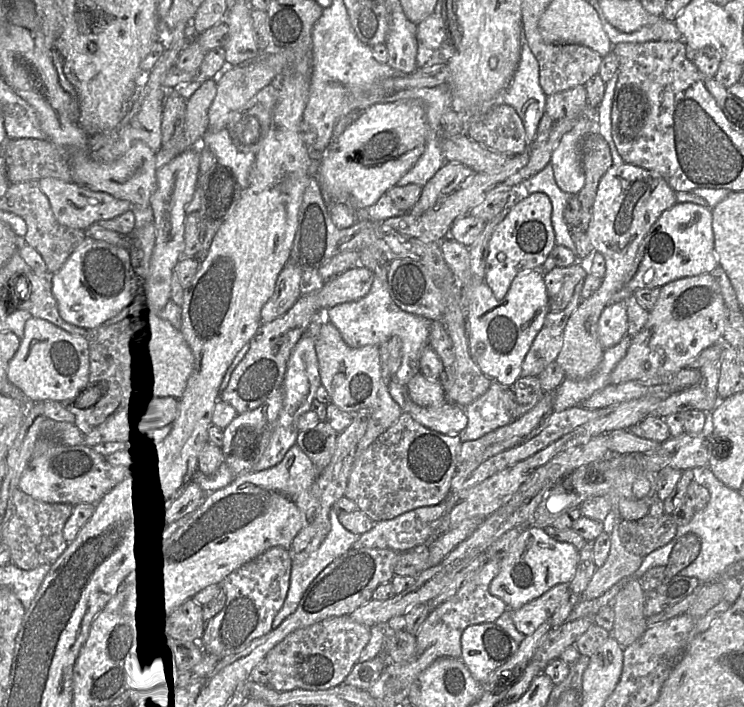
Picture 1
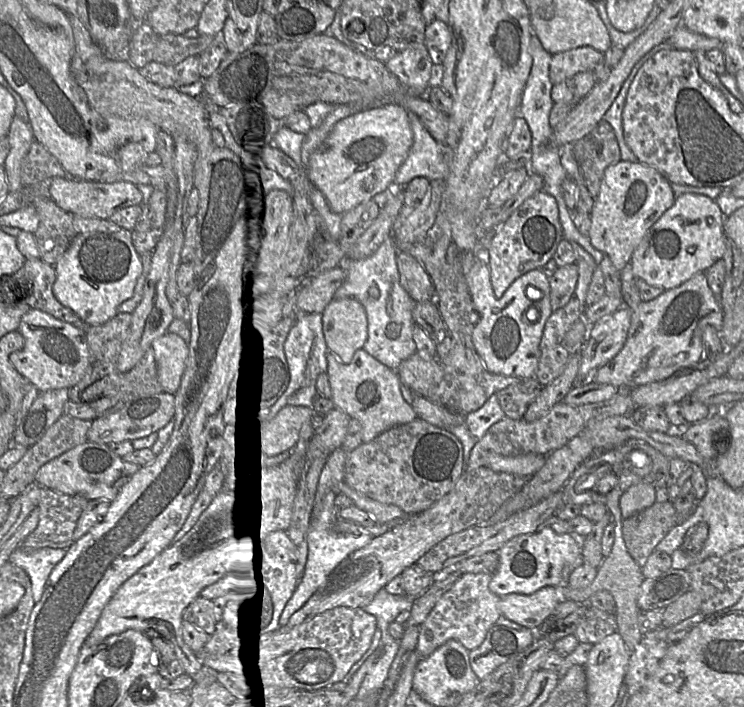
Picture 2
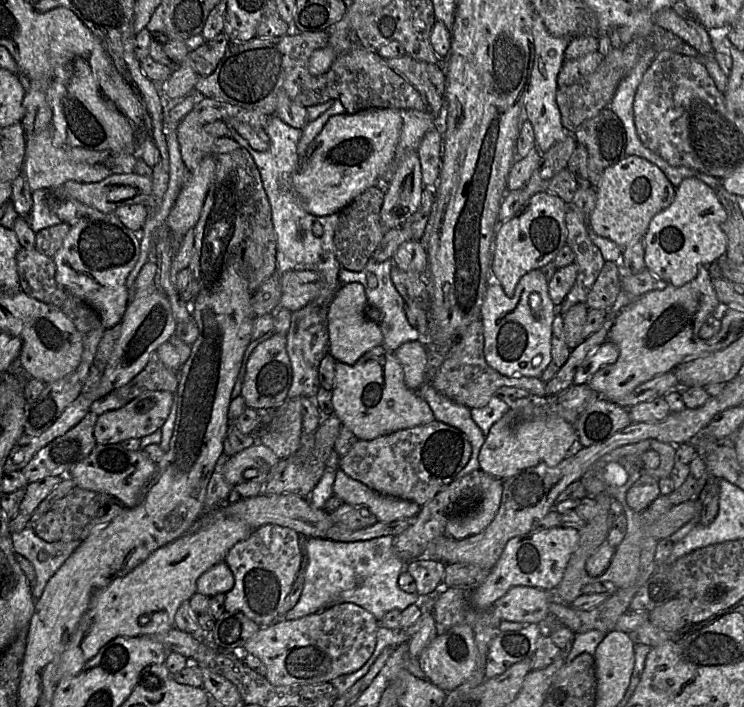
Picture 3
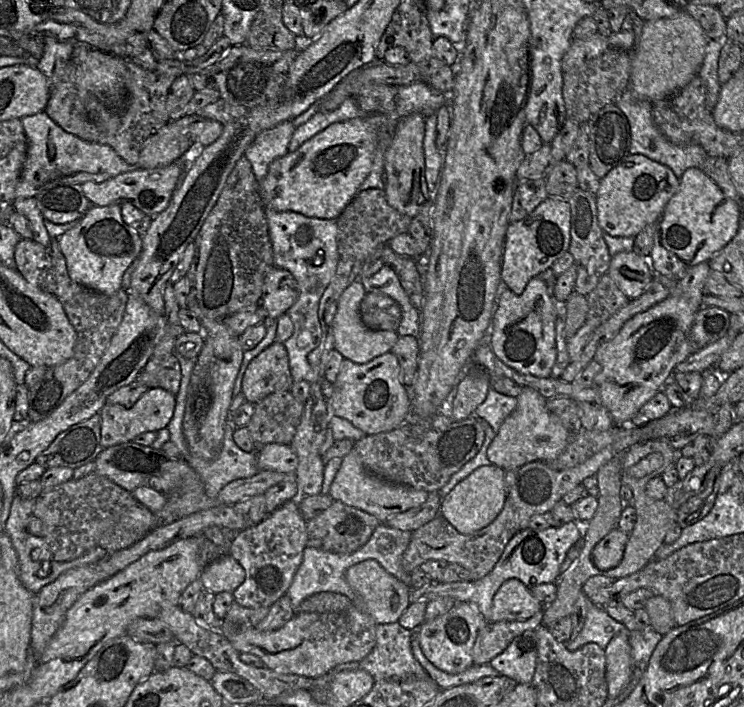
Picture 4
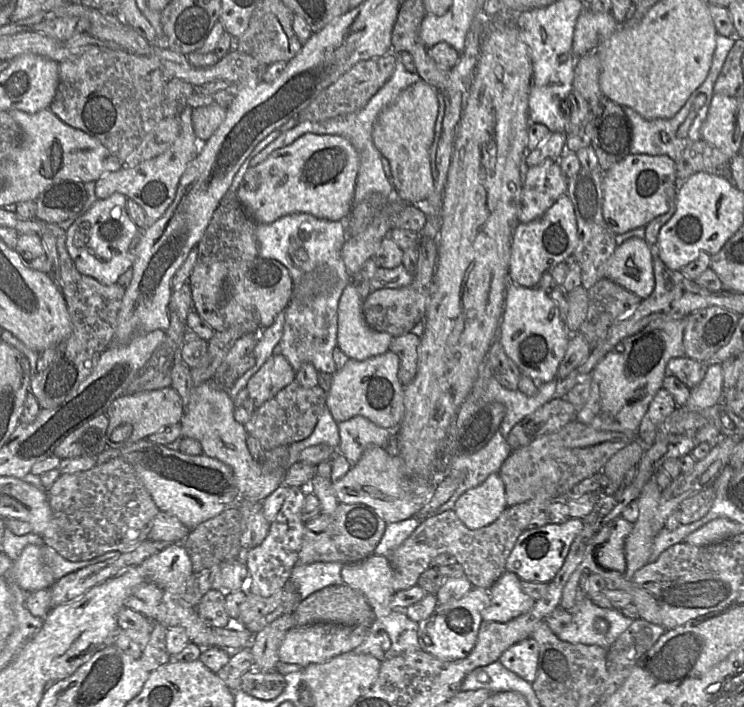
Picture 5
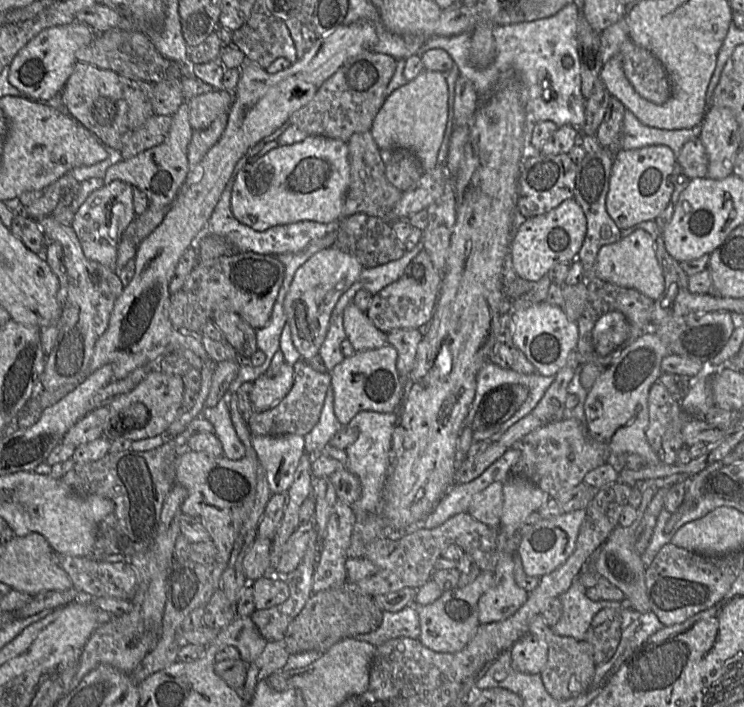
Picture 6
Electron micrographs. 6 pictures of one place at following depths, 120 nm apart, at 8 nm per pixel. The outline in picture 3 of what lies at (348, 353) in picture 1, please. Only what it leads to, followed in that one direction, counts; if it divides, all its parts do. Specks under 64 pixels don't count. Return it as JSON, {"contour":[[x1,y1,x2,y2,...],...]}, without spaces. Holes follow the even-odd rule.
{"contour":[[382,346,367,351,353,365,336,361,331,392,333,414,358,440,372,440,397,430,435,421,426,401,405,385,403,369,393,352]]}

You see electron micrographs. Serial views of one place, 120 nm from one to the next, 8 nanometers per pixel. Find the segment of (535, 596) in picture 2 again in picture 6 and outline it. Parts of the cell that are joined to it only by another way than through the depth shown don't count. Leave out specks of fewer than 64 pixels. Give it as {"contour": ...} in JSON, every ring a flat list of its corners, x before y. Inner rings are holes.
{"contour":[[500,552,494,571,493,586,478,601,478,620,480,624,503,621,514,615,527,601,528,592,520,588,514,579,514,557,512,553]]}

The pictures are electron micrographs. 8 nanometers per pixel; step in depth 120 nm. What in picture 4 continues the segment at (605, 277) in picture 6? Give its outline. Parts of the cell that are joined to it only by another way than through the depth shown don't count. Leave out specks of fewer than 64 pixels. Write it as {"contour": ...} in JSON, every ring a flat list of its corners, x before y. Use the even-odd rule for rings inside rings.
{"contour":[[633,251,614,255,608,268,609,276,630,300,645,292,653,279,653,272,648,259]]}

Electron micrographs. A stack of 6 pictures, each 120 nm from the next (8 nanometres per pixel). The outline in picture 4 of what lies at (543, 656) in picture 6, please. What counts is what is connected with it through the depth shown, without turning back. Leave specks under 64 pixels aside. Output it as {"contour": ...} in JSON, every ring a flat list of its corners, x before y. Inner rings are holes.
{"contour":[[527,630,515,637,489,664,500,675,510,677,517,683,531,684,536,660,537,636,534,630]]}

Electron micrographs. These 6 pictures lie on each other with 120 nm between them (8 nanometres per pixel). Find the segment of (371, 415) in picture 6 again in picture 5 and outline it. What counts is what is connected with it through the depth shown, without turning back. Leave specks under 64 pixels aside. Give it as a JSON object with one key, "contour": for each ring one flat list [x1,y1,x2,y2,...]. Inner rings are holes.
{"contour":[[353,416,339,422,338,431,340,439,337,450,351,466,358,462,367,447,386,447,395,433,395,430,377,426,363,416]]}

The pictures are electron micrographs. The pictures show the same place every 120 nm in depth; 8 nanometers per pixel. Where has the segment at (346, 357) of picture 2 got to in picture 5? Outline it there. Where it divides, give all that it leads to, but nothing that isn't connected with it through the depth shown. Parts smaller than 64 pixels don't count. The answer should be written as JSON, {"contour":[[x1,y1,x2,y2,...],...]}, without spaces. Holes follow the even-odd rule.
{"contour":[[352,283,340,297,337,324,337,347,349,359,363,361,390,350,393,336,368,326,363,316,363,300]]}

